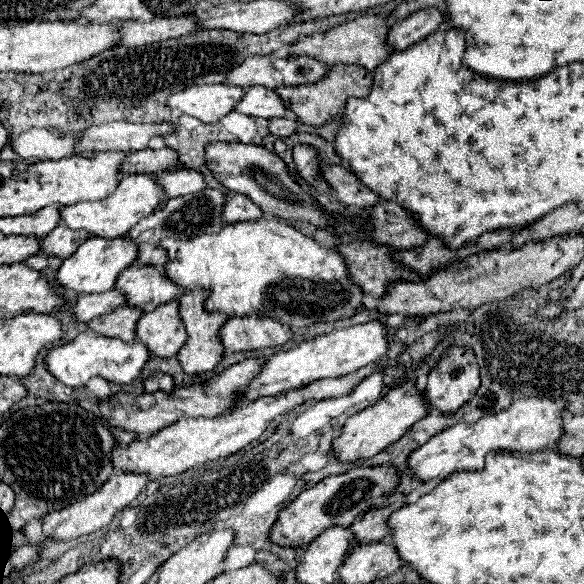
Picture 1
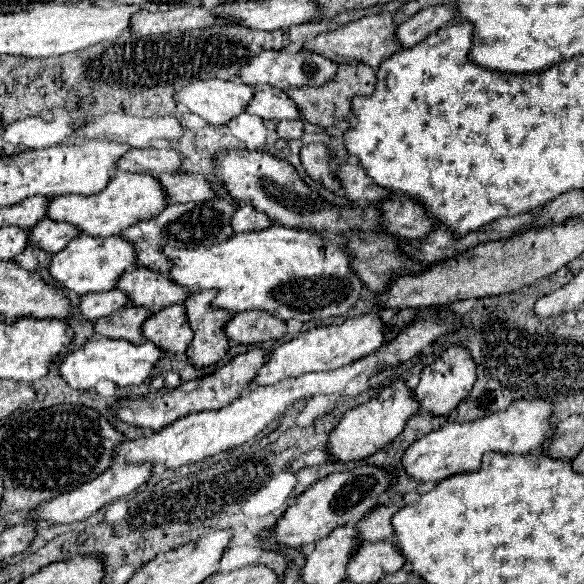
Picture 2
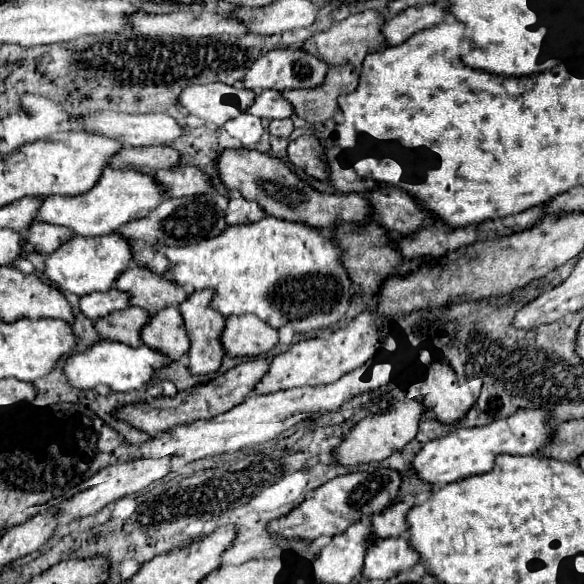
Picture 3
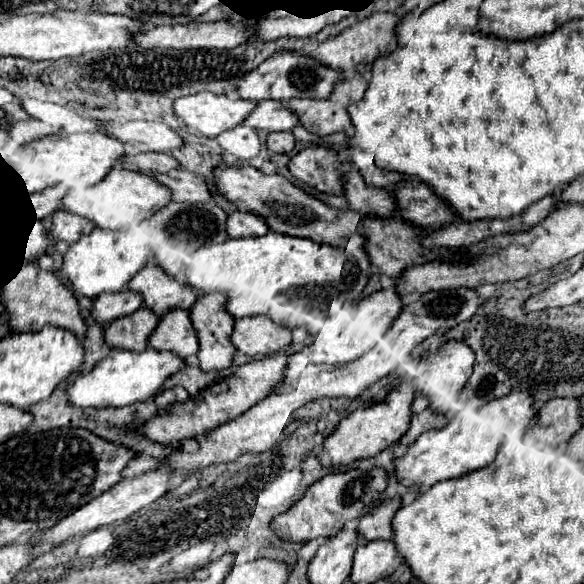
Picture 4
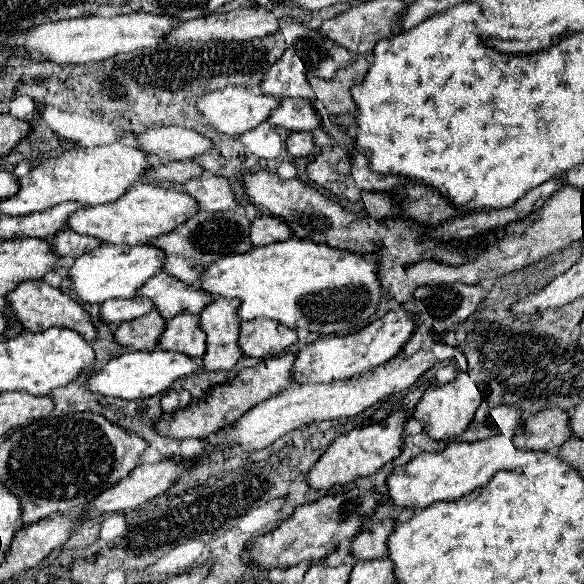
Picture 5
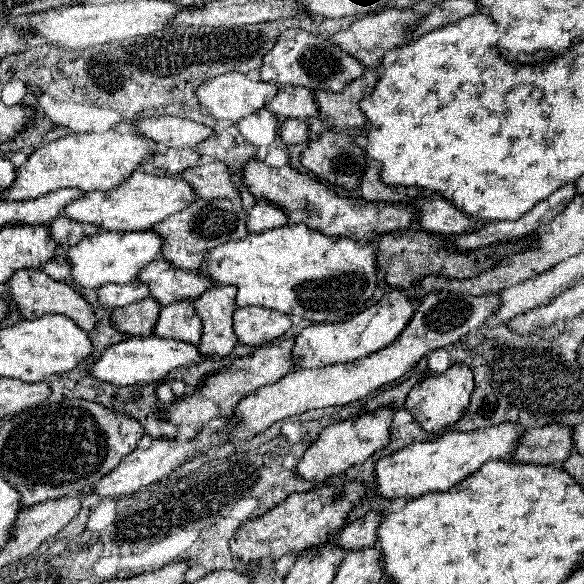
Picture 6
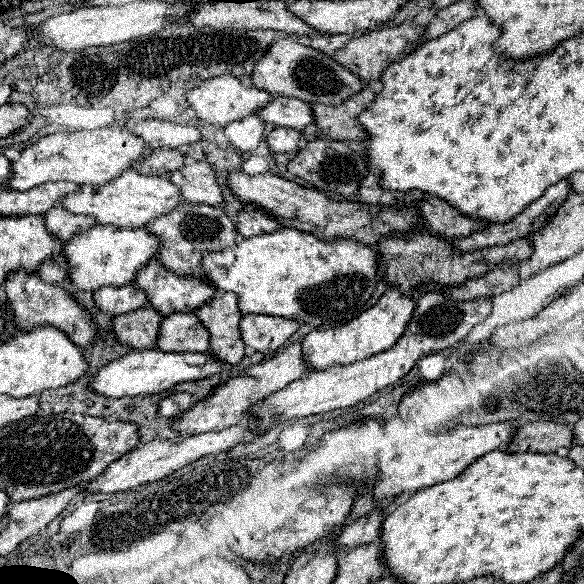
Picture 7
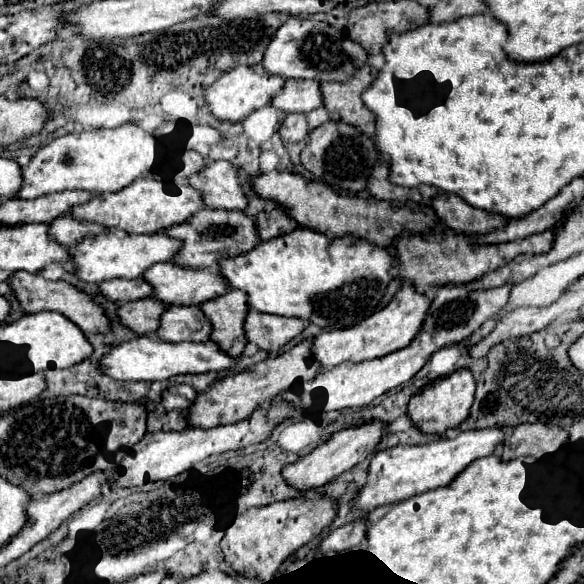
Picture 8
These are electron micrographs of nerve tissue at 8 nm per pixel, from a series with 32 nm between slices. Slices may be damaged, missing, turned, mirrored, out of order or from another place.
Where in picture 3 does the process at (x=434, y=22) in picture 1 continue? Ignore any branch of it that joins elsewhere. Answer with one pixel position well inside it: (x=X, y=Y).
(x=396, y=30)

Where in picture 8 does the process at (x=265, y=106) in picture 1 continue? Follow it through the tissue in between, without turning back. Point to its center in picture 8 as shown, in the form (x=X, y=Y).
(x=297, y=96)

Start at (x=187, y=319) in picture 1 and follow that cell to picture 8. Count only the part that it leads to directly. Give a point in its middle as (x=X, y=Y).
(x=226, y=313)

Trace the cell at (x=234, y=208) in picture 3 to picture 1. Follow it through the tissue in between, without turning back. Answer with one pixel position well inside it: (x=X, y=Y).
(x=237, y=208)

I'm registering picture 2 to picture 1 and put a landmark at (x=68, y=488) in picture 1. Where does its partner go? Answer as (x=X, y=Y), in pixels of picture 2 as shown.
(x=58, y=480)

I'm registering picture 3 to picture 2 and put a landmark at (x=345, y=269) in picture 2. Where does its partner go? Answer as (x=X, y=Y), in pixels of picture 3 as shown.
(x=330, y=266)

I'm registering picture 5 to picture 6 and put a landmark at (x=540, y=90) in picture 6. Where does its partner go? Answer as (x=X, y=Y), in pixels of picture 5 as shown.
(x=533, y=78)

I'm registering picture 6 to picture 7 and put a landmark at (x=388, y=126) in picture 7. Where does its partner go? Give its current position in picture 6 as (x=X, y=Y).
(x=392, y=114)

